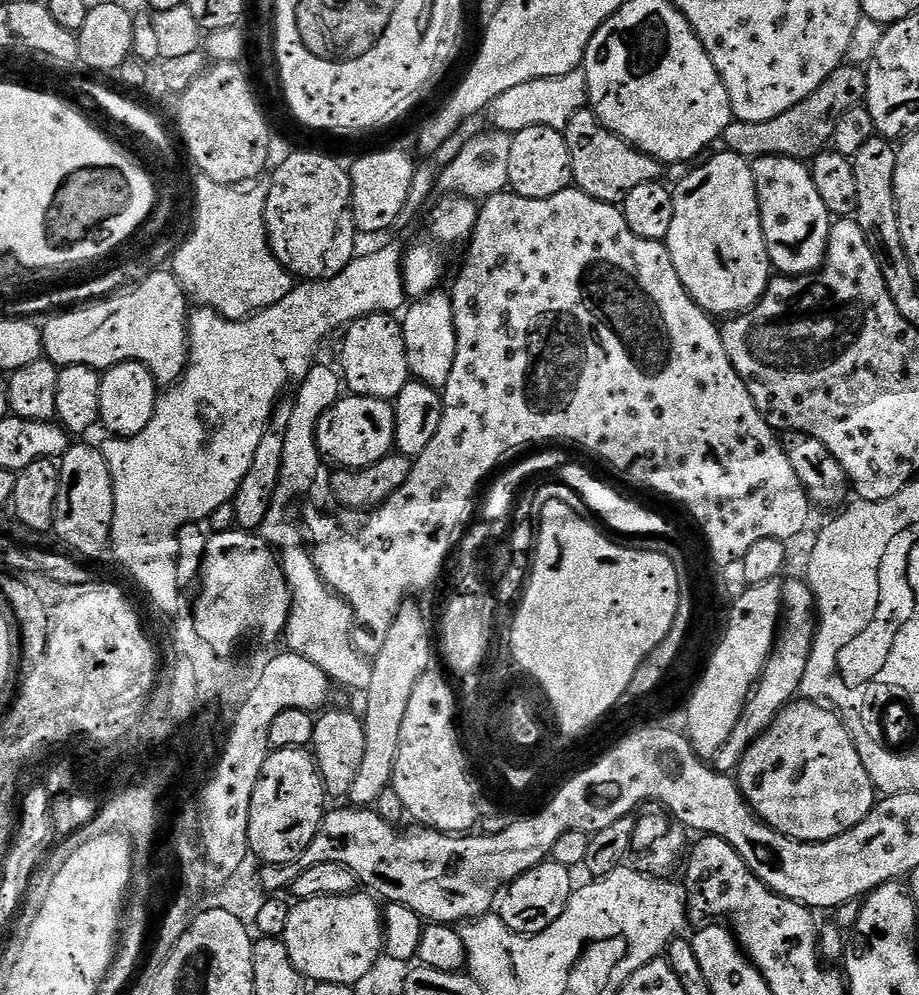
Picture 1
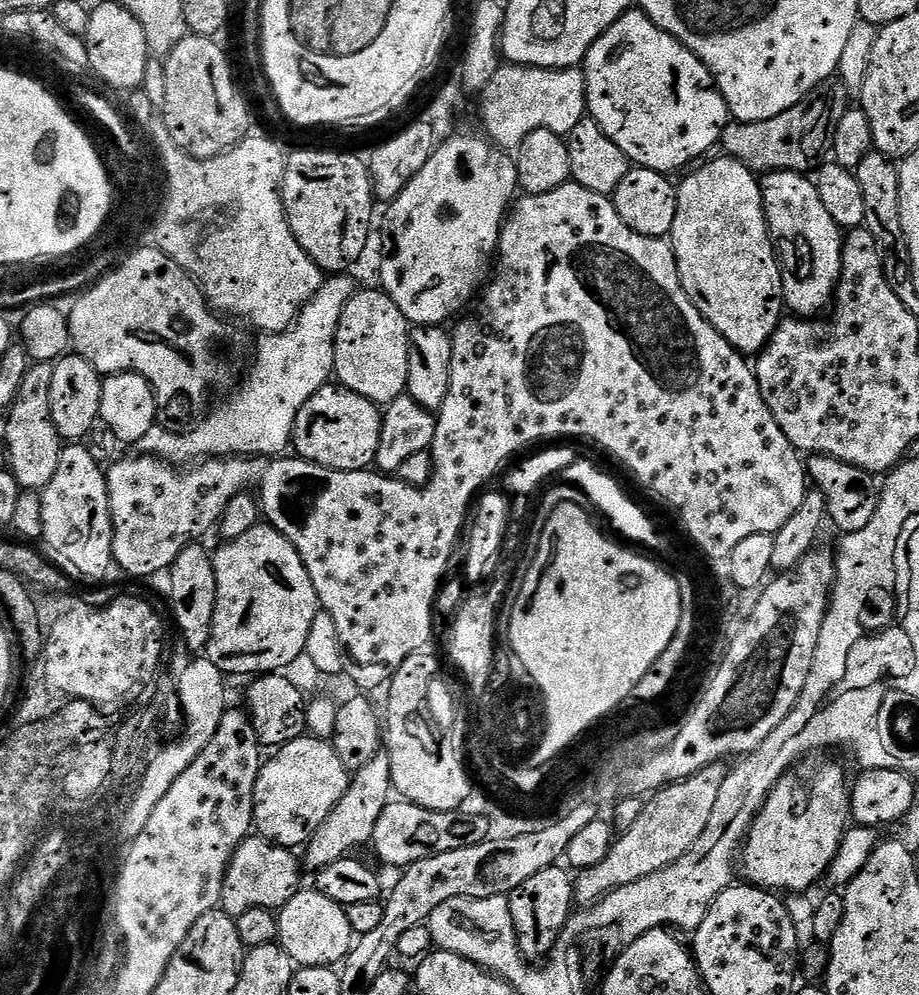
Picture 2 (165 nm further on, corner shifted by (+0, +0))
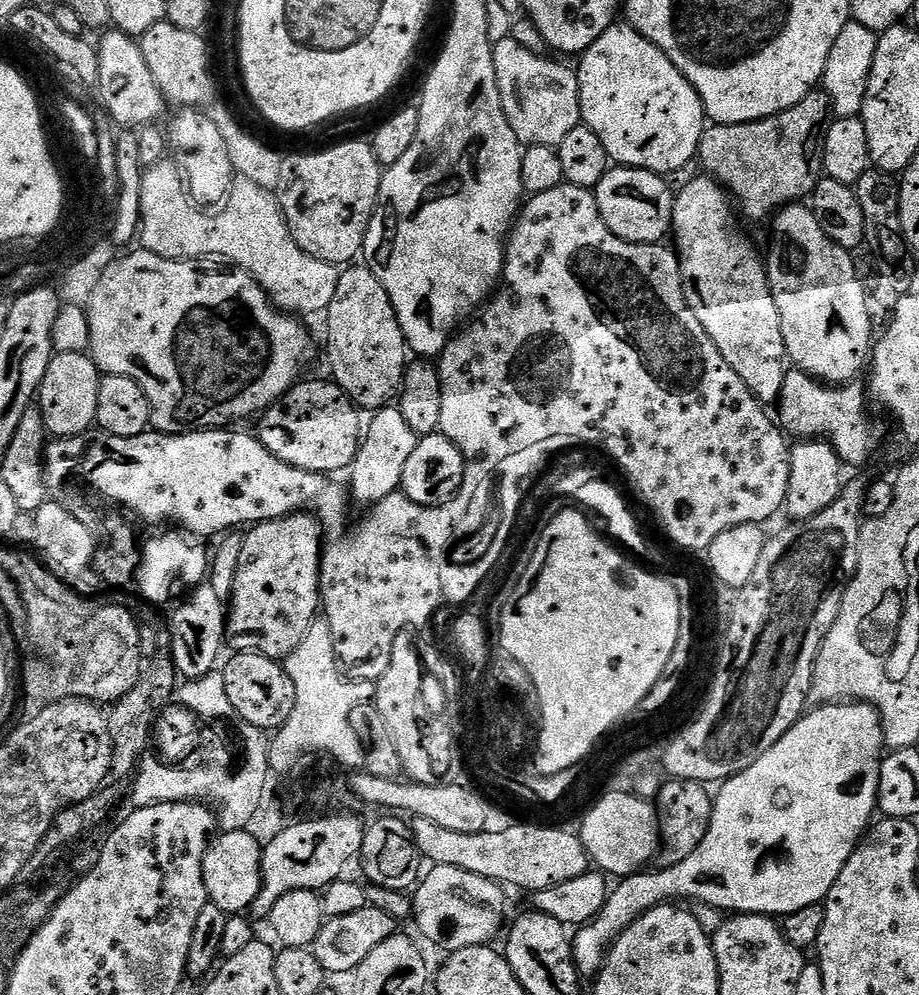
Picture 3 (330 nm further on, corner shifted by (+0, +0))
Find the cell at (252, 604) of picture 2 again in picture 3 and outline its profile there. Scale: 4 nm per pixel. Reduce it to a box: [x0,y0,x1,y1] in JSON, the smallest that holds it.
[226,512,322,661]

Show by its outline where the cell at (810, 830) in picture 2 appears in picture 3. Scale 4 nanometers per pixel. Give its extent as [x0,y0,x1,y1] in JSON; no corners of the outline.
[571,702,886,978]

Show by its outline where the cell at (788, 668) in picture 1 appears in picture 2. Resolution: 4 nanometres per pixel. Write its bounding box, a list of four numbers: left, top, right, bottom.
[574,762,729,909]

